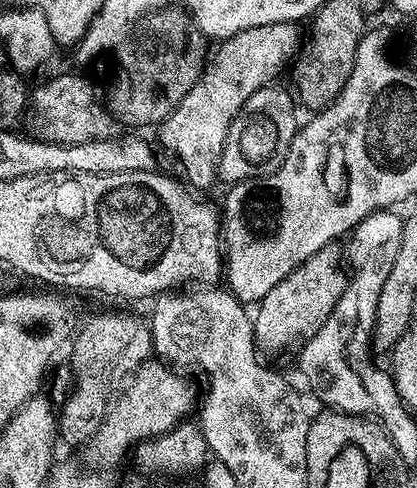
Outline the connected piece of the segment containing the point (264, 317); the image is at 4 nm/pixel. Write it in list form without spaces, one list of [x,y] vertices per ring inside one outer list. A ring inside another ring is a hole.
[[[334,244],[316,252],[291,274],[284,276],[284,280],[280,280],[280,284],[276,284],[276,288],[272,288],[272,292],[265,294],[261,302],[257,303],[255,310],[258,311],[253,311],[253,339],[257,349],[282,350],[293,338],[301,339],[307,332],[313,331],[330,315],[346,289],[347,281],[348,274],[339,247]]]

